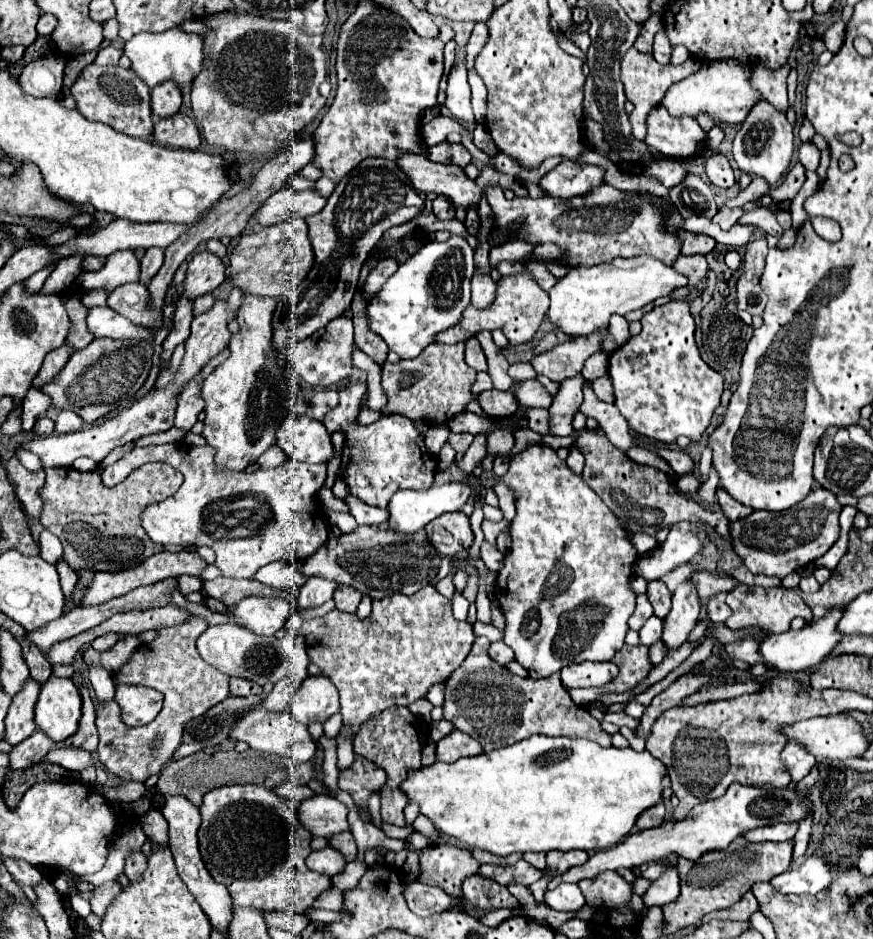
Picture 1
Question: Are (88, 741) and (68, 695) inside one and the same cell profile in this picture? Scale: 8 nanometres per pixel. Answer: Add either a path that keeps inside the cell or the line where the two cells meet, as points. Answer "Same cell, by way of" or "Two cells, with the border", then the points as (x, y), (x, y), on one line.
Two cells, with the border (55, 745), (76, 735), (77, 729), (80, 727), (82, 697), (79, 686)

